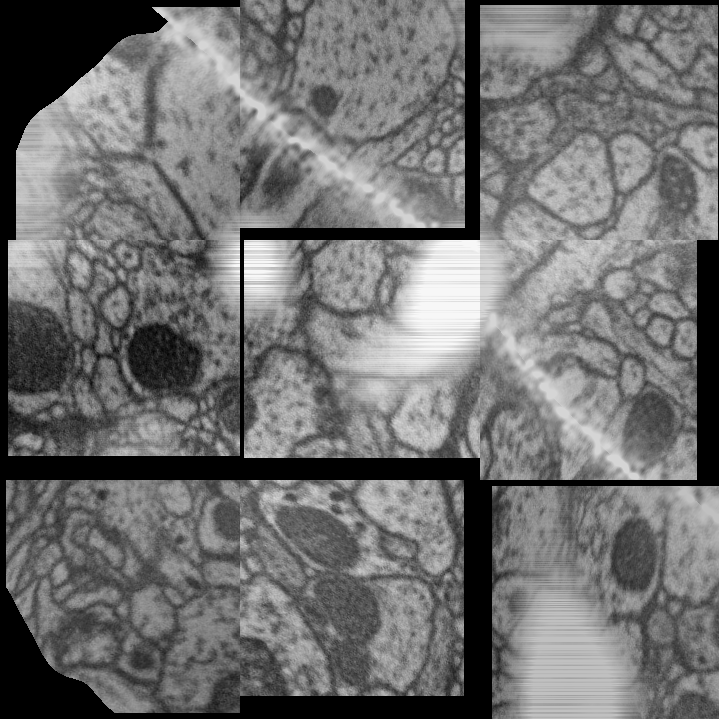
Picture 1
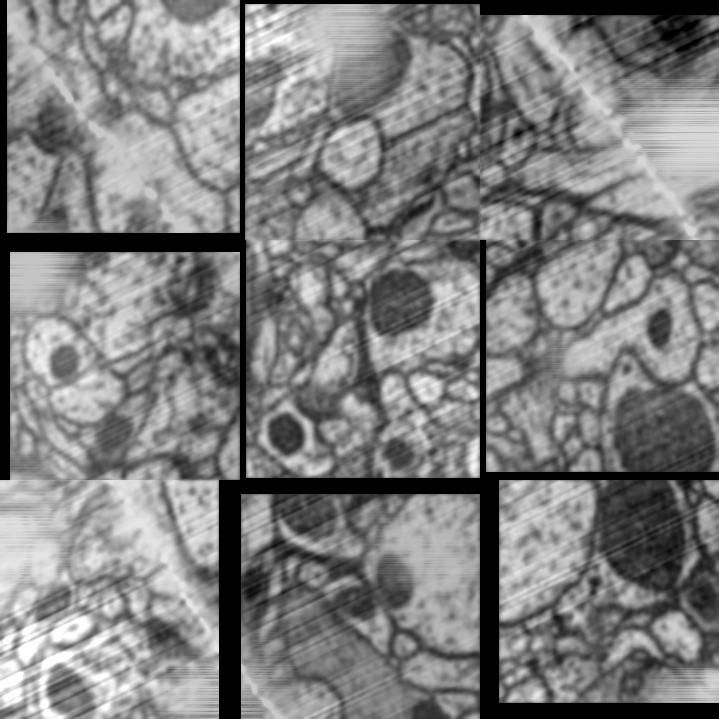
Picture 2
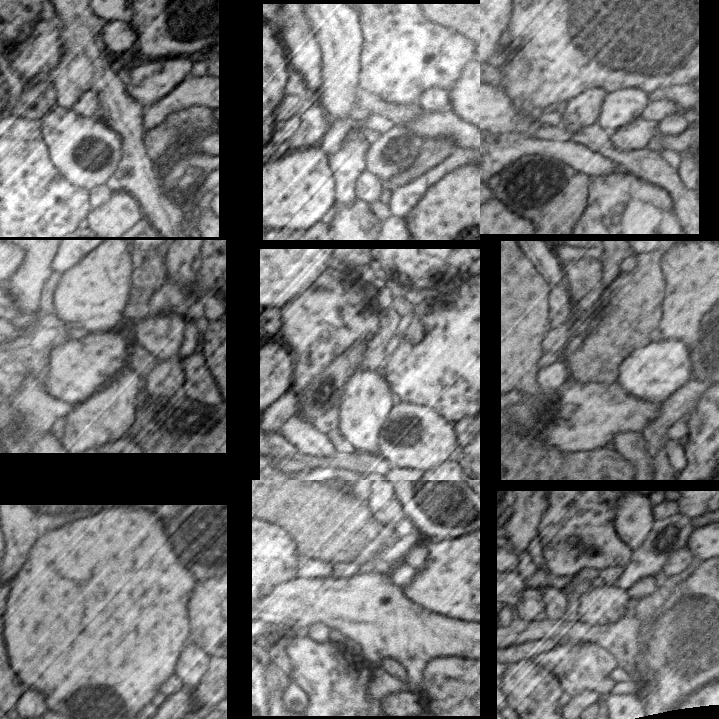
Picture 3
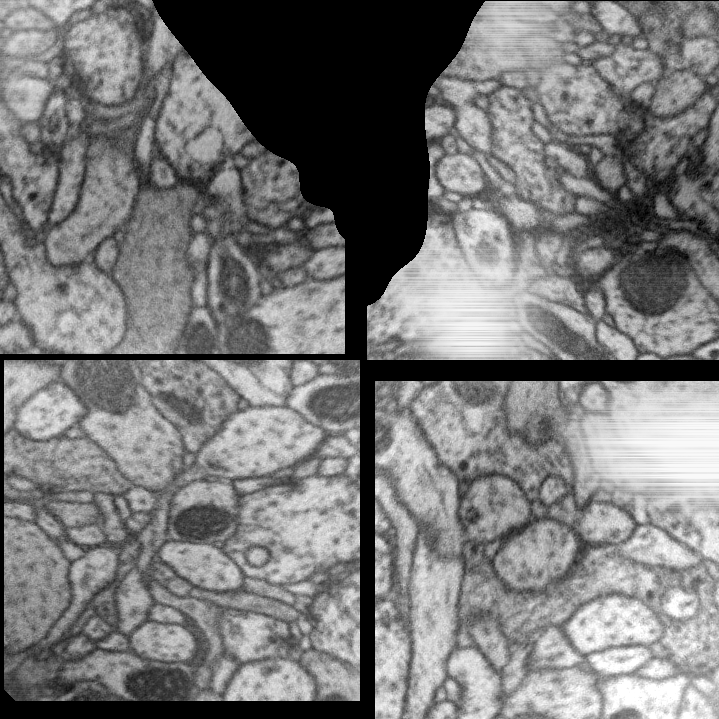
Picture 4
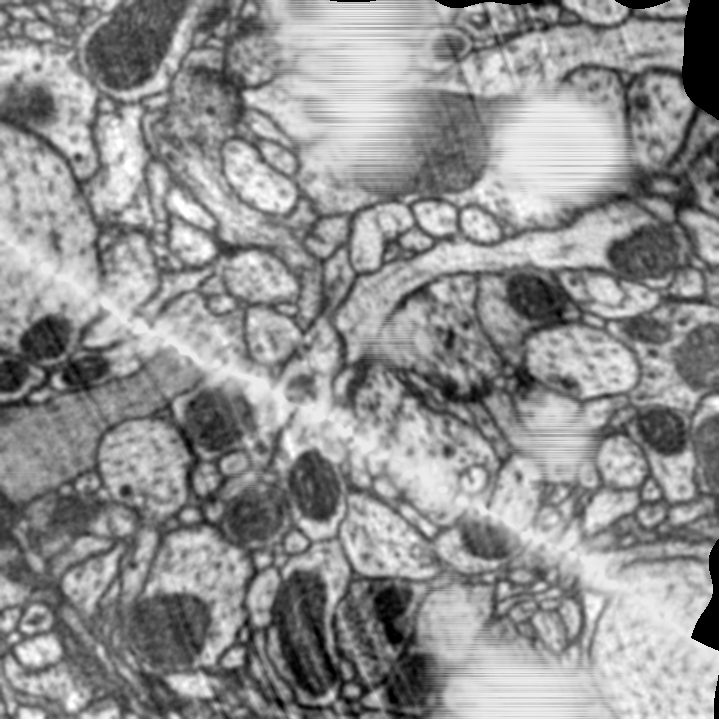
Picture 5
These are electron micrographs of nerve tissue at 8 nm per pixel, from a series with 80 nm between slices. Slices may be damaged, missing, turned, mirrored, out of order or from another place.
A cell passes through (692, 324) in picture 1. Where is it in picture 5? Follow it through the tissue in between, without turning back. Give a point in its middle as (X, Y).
(480, 227)

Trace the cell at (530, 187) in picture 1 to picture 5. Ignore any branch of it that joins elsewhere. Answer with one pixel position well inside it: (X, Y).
(252, 179)

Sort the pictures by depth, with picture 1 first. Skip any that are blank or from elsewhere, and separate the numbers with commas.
1, 2, 3, 4, 5

